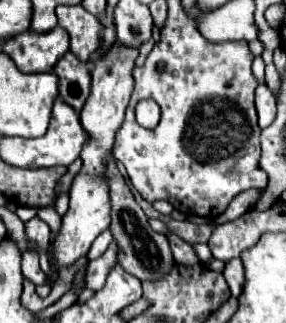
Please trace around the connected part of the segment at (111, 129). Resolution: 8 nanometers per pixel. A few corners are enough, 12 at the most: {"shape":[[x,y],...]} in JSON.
{"shape":[[136,50],[92,68],[88,140],[54,242],[74,264],[110,226],[106,170],[134,88]]}

